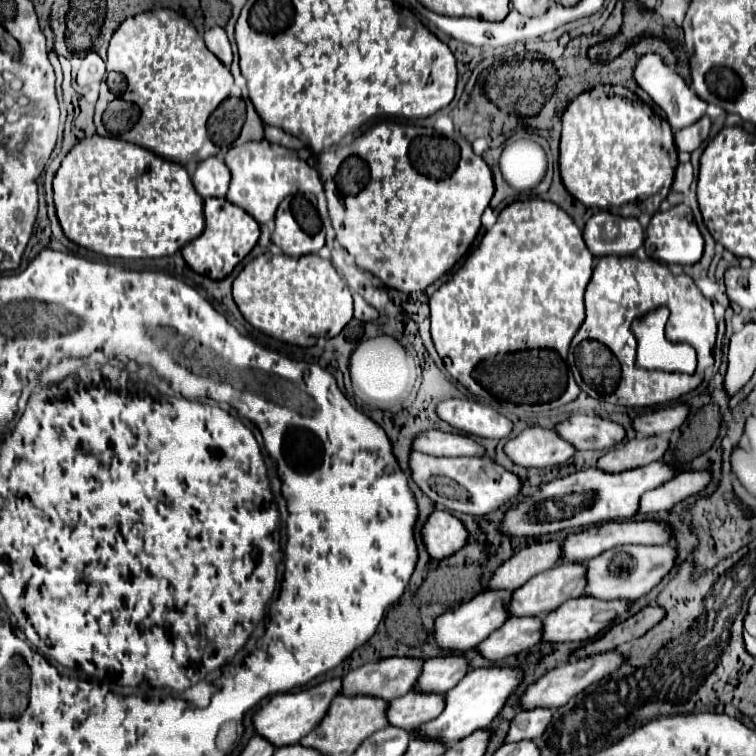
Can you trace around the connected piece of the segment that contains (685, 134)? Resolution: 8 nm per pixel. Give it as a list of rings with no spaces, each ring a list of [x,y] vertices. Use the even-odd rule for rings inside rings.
[[[703,116],[701,120],[697,120],[697,124],[687,126],[685,130],[675,132],[675,144],[677,144],[677,148],[683,150],[683,152],[693,152],[707,138],[709,128],[711,128],[711,120],[709,120],[709,116]]]

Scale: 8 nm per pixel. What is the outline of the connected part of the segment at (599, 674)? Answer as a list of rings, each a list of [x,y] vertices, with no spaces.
[[[605,652],[605,654],[595,654],[595,656],[589,656],[589,658],[581,658],[581,660],[571,660],[565,666],[555,668],[555,670],[547,672],[545,676],[541,676],[537,682],[529,684],[525,694],[519,698],[519,706],[521,706],[521,710],[535,710],[535,708],[557,710],[559,706],[569,702],[577,692],[585,690],[587,686],[591,686],[599,678],[605,678],[605,674],[617,670],[617,666],[621,666],[621,662],[623,662],[623,658],[621,658],[619,652]]]

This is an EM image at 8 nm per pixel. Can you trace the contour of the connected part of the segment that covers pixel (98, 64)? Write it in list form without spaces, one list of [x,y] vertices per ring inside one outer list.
[[[89,52],[79,66],[77,72],[77,84],[79,86],[87,86],[91,82],[102,81],[105,76],[105,62],[103,62],[99,54]]]

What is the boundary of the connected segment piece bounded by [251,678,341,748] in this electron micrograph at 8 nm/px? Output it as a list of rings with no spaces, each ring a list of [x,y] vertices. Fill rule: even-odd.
[[[333,678],[333,680],[327,680],[327,682],[313,686],[313,688],[277,694],[267,704],[263,704],[259,710],[255,710],[255,714],[251,718],[253,728],[255,728],[257,736],[261,736],[263,740],[273,744],[275,748],[297,744],[305,734],[309,734],[321,722],[321,718],[327,714],[331,700],[339,694],[339,690],[341,690],[341,680]]]

